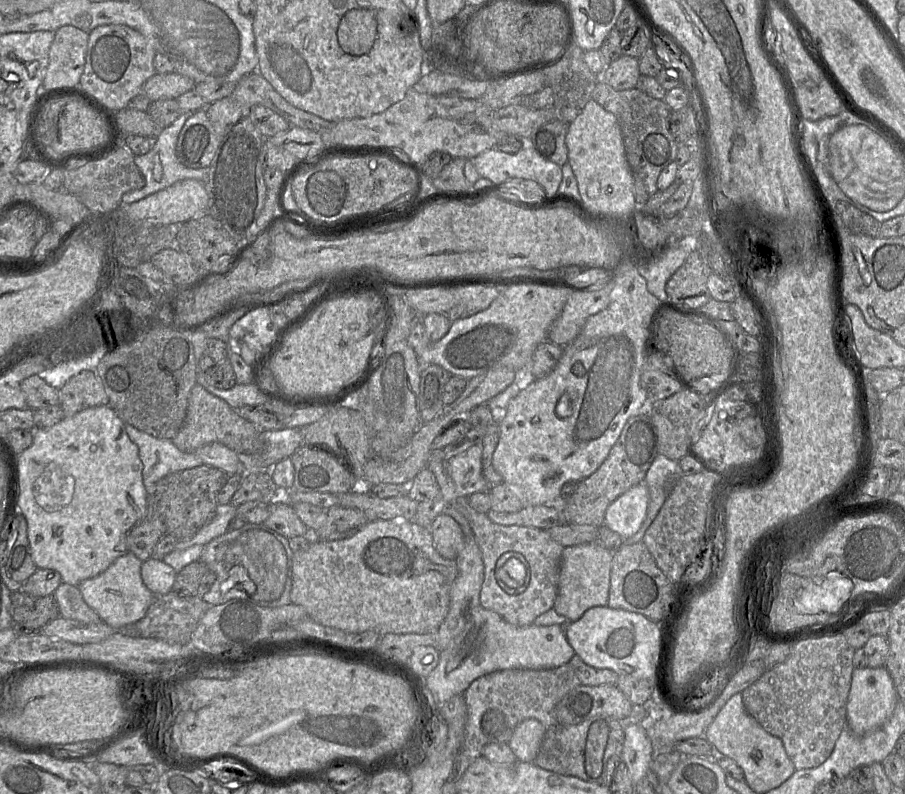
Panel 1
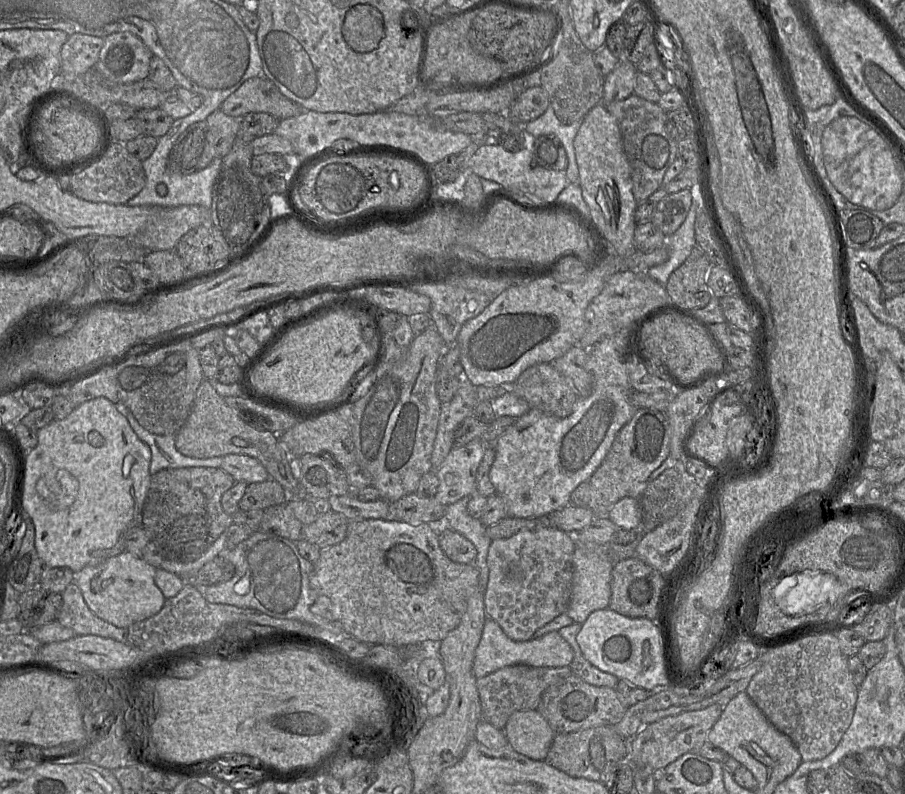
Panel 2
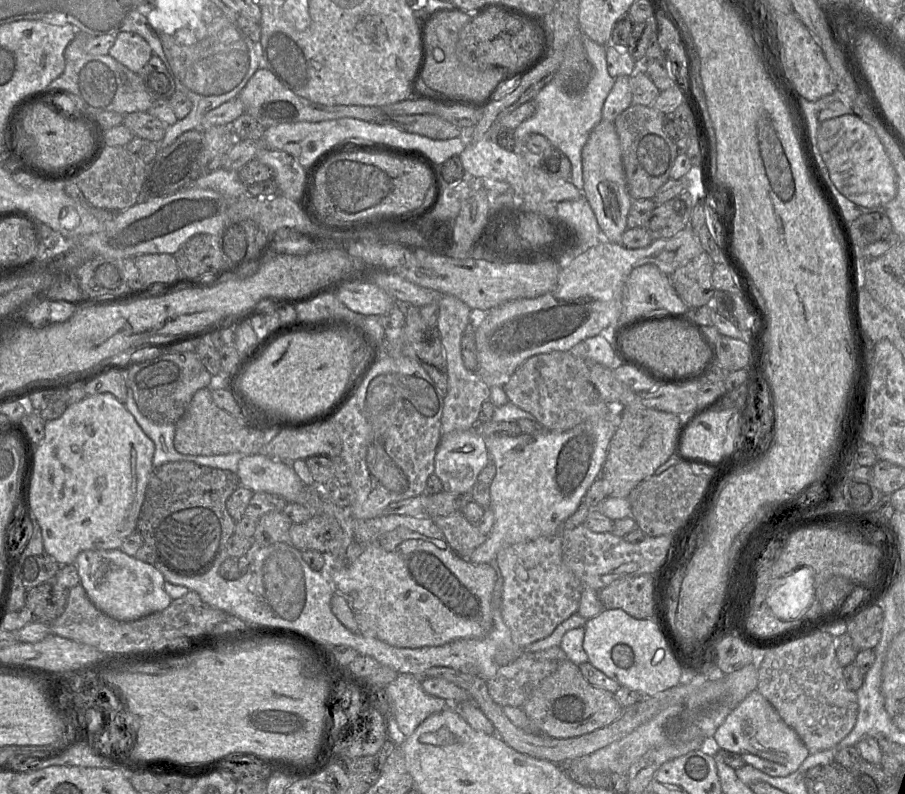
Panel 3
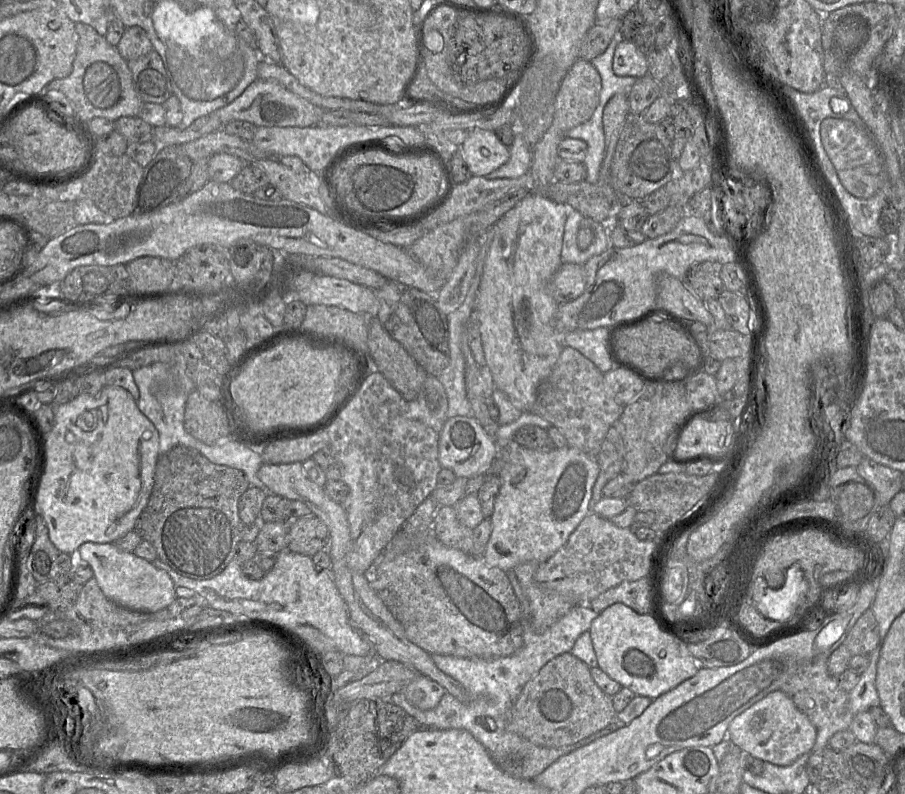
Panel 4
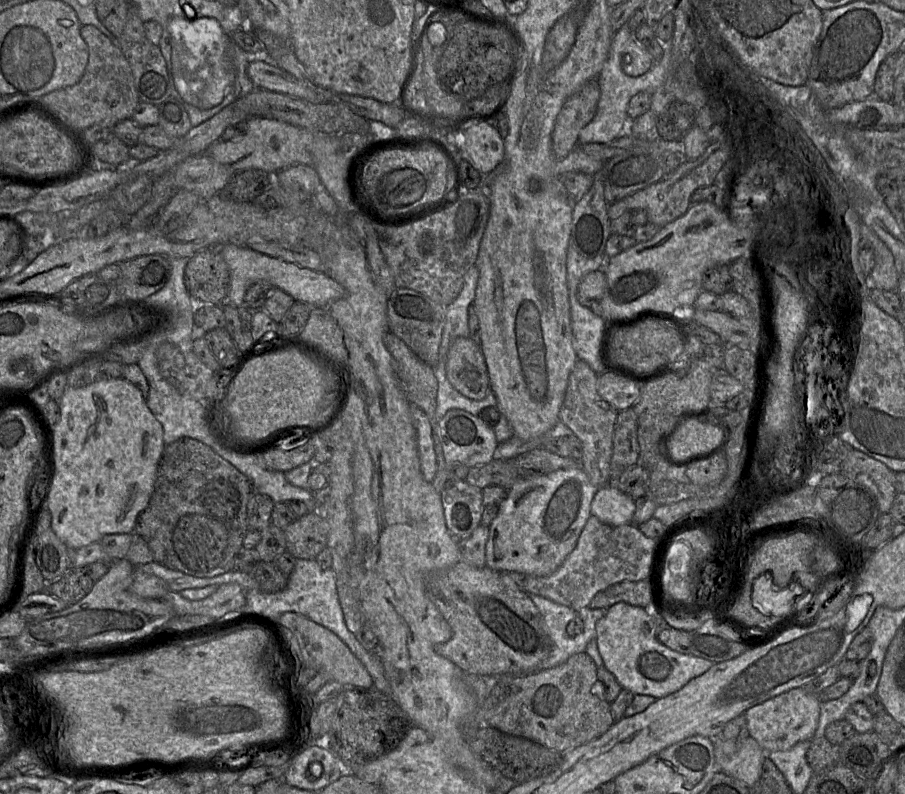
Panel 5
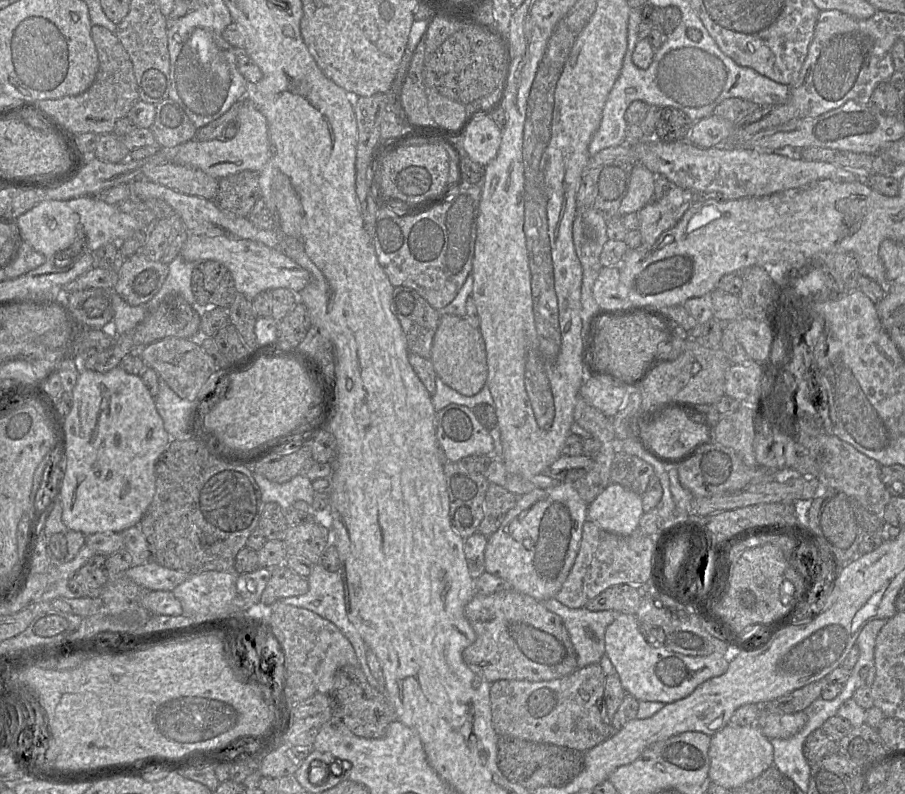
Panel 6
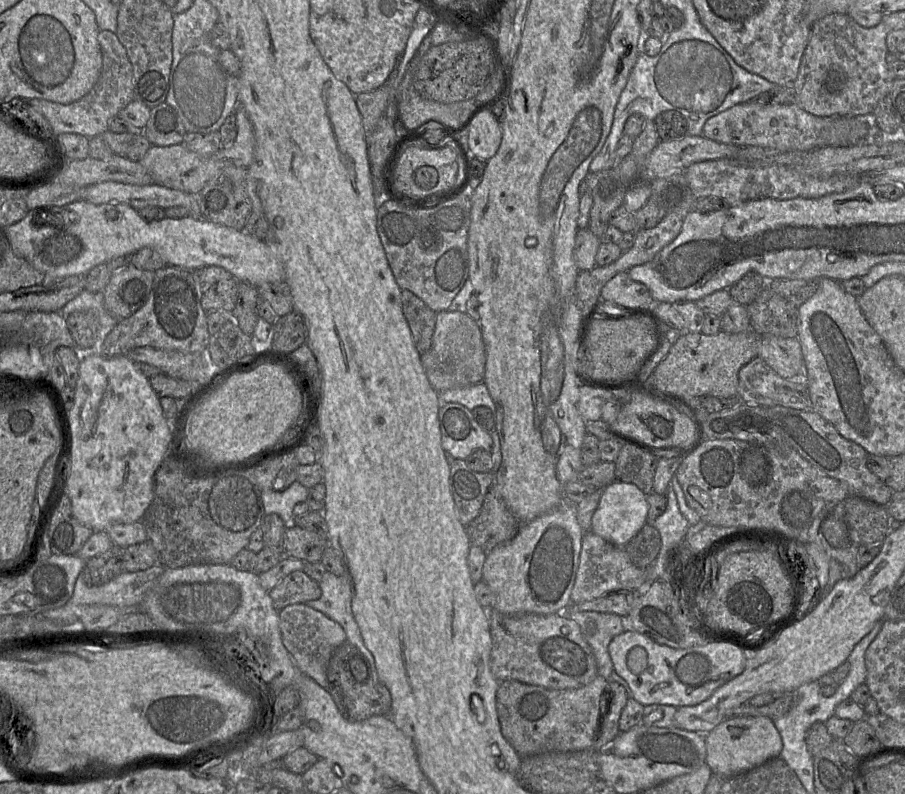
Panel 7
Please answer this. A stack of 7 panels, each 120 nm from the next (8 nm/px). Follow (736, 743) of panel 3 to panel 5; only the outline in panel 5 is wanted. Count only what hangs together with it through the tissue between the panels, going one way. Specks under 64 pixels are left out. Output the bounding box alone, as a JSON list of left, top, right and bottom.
[744,687,820,751]

